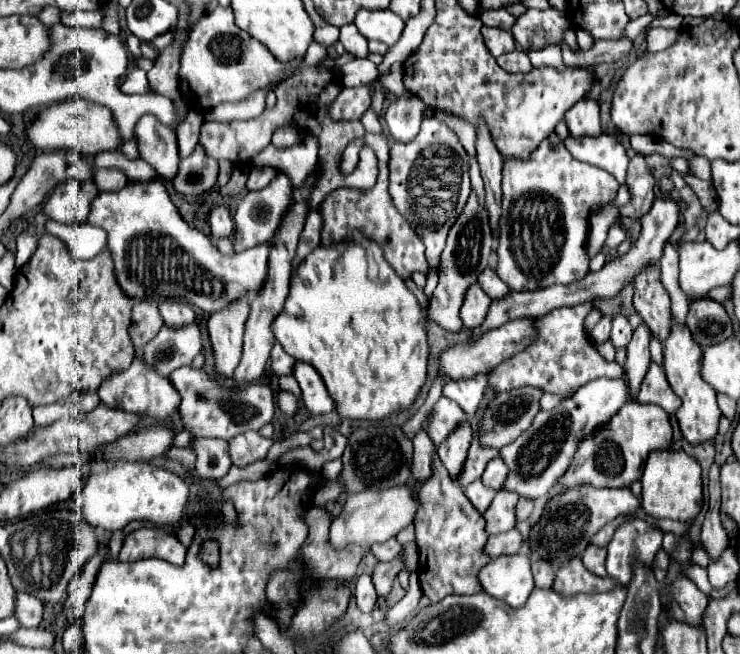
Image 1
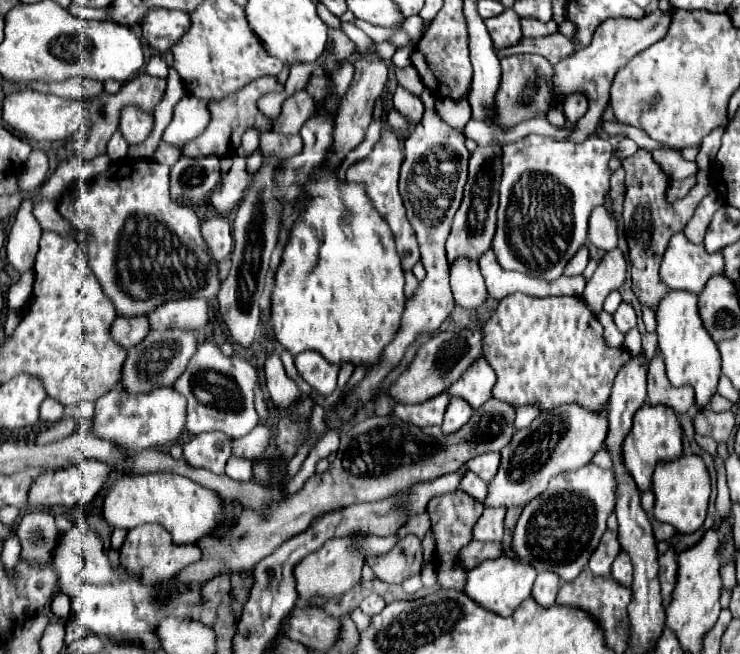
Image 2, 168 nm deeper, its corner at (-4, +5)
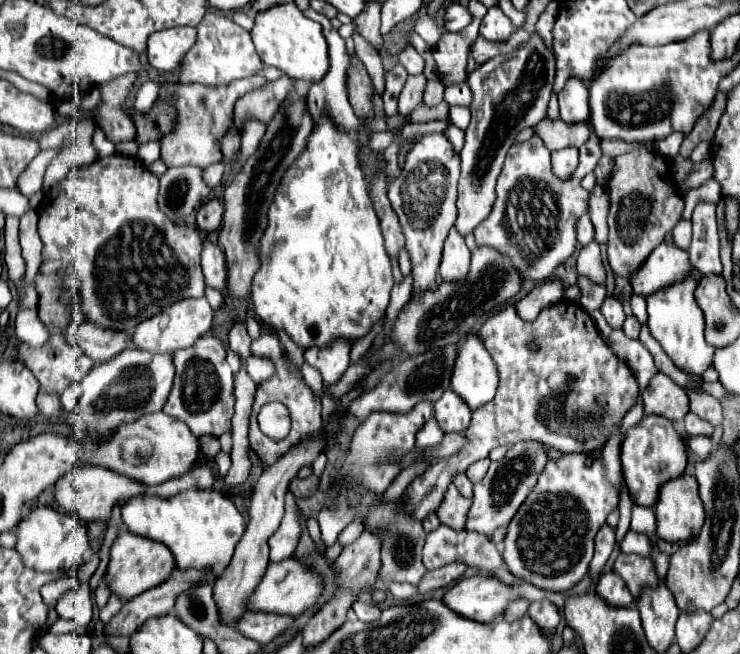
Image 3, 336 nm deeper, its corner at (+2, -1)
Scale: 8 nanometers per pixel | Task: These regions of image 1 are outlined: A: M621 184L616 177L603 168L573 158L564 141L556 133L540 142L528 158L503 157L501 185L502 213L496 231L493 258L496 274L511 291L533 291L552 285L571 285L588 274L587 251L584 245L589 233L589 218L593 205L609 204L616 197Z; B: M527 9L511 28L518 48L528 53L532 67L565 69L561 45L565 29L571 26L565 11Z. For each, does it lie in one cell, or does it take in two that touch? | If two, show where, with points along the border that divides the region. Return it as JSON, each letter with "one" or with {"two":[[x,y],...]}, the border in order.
{"A":"one","B":{"two":[[560,45],[557,43],[547,43],[539,48],[525,50]]}}

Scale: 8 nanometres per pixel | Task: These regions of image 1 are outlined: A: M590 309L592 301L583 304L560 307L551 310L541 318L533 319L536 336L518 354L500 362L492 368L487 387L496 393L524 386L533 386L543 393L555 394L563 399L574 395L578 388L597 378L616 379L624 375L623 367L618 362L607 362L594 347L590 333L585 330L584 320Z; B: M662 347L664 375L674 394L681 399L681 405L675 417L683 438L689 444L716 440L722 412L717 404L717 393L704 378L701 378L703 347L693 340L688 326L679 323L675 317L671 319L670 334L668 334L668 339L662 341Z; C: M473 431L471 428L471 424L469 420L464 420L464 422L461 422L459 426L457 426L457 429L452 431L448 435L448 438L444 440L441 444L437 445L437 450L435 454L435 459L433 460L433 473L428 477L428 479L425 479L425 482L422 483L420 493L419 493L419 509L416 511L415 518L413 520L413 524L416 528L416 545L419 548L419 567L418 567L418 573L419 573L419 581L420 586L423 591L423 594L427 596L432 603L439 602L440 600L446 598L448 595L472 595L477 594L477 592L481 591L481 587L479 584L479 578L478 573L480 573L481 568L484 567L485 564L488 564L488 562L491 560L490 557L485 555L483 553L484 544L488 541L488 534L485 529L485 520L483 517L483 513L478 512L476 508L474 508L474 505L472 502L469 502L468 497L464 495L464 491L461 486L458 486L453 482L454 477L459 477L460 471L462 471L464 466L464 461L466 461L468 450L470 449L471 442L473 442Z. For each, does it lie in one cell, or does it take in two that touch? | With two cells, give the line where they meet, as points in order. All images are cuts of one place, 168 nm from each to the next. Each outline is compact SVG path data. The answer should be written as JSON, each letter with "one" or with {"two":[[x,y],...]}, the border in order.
{"A":"one","B":"one","C":{"two":[[436,453],[437,458],[452,479]]}}

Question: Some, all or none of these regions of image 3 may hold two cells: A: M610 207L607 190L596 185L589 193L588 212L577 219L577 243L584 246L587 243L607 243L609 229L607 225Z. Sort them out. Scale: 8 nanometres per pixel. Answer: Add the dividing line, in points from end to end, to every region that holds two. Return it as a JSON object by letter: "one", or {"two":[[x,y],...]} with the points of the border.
{"A":{"two":[[587,213],[593,227],[593,238],[595,240]]}}

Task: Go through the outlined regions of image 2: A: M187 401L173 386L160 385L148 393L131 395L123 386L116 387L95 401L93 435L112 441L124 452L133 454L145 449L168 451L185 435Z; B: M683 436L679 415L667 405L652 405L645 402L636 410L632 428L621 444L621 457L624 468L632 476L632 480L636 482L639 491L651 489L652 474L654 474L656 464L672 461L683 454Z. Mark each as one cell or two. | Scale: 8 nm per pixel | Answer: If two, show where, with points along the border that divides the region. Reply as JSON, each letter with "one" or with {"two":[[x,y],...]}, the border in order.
{"A":"one","B":"one"}

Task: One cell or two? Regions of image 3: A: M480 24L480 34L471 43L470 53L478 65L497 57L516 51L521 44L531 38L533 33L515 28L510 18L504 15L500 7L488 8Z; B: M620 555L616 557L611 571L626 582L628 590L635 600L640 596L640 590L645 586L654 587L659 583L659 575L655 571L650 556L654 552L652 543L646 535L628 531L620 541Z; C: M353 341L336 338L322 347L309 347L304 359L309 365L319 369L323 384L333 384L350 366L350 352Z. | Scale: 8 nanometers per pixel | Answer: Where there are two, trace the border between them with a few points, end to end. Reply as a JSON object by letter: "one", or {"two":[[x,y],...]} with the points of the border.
{"A":{"two":[[515,28],[507,38],[501,40],[490,40],[481,34],[479,35]]},"B":{"two":[[622,553],[635,553],[649,557]]},"C":"one"}

